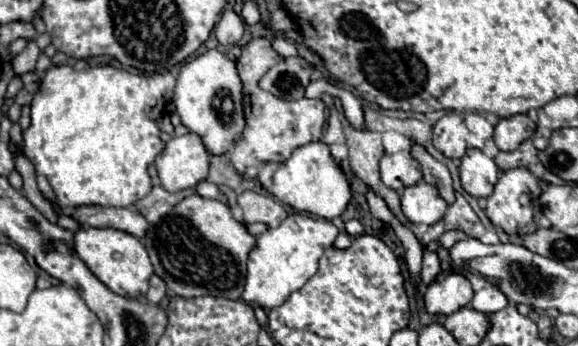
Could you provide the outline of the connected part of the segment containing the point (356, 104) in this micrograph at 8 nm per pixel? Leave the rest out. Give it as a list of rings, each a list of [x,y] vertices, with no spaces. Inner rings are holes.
[[[340,88],[340,94],[334,96],[340,98],[342,108],[344,108],[344,116],[350,116],[350,126],[356,130],[364,130],[364,110],[362,110],[362,102],[348,90]]]

